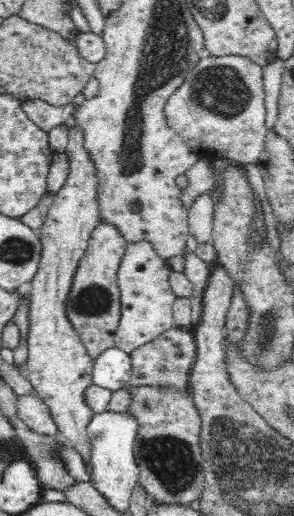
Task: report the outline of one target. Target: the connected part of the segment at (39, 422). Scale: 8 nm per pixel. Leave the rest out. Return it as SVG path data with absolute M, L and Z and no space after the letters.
M36 392L18 397L18 416L32 432L43 436L58 436L58 427L50 415L48 405Z

